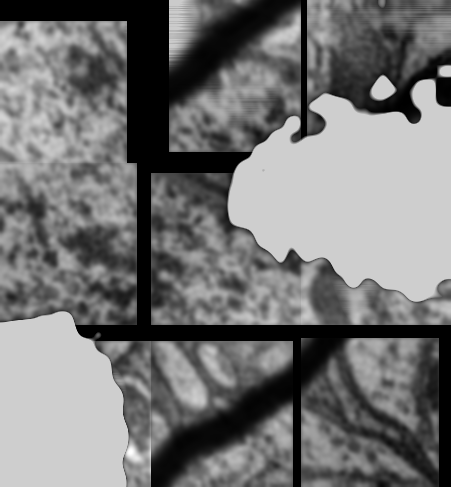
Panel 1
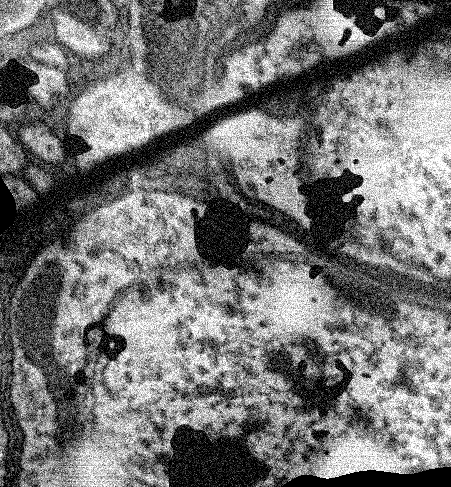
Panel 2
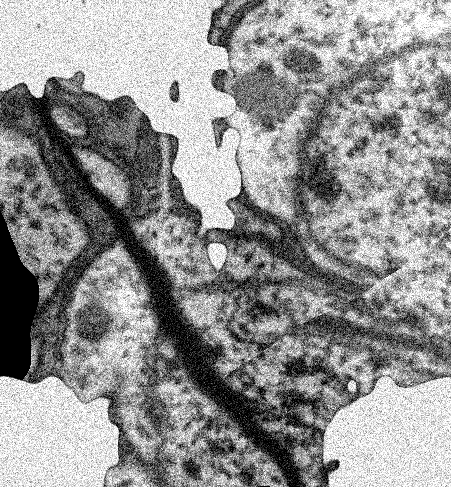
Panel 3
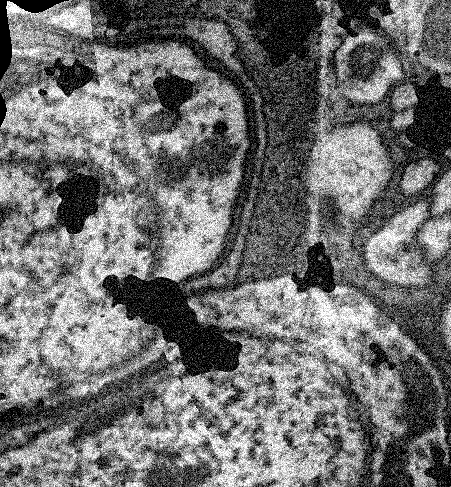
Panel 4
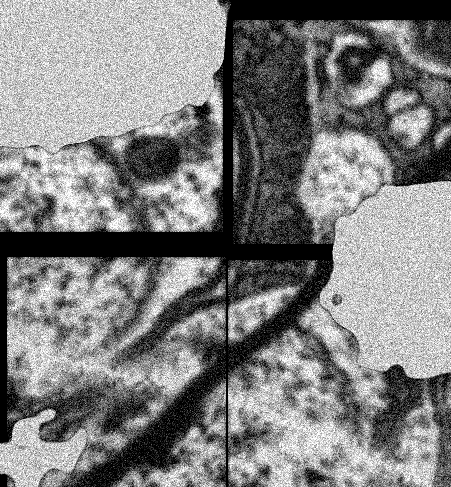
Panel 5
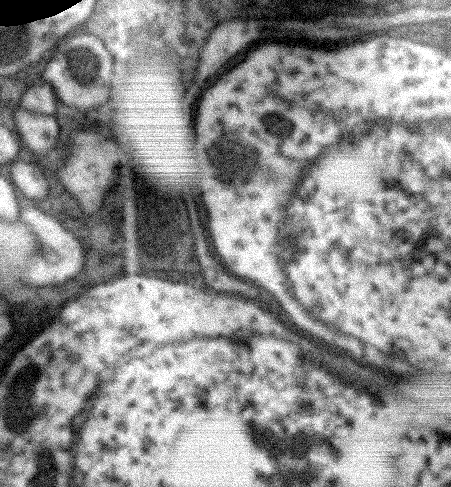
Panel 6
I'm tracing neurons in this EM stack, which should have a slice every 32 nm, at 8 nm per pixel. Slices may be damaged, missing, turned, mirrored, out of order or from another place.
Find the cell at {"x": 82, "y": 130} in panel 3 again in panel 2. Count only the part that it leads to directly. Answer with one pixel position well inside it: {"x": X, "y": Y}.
{"x": 37, "y": 139}

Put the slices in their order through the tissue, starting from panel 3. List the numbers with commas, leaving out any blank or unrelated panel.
3, 1, 6, 4, 5, 2

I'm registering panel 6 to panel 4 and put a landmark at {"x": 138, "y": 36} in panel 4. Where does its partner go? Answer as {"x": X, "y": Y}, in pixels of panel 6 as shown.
{"x": 307, "y": 41}

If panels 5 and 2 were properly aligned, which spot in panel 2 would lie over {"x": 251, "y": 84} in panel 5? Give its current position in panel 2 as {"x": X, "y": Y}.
{"x": 195, "y": 28}

